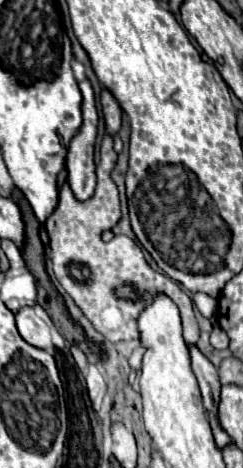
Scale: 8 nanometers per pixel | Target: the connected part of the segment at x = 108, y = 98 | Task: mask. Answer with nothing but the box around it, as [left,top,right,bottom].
[101,88,121,132]

